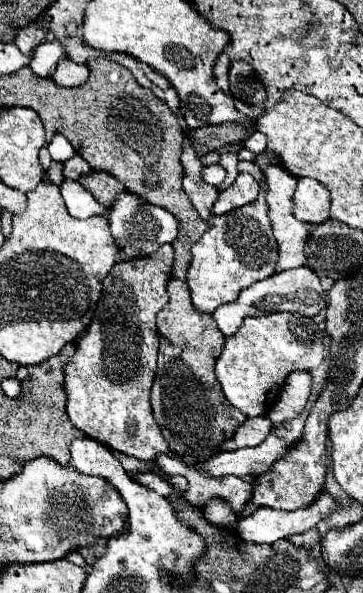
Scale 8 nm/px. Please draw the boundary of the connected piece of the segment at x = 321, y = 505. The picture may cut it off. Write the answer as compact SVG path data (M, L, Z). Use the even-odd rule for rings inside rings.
M322 494L310 508L300 508L294 512L284 512L284 510L272 510L272 508L258 508L254 514L240 518L238 520L238 534L244 542L256 542L256 544L272 544L276 540L282 538L290 538L292 534L302 534L308 532L312 528L316 528L316 524L324 518L328 518L332 512L336 512L340 508L340 500L332 498L330 494Z

